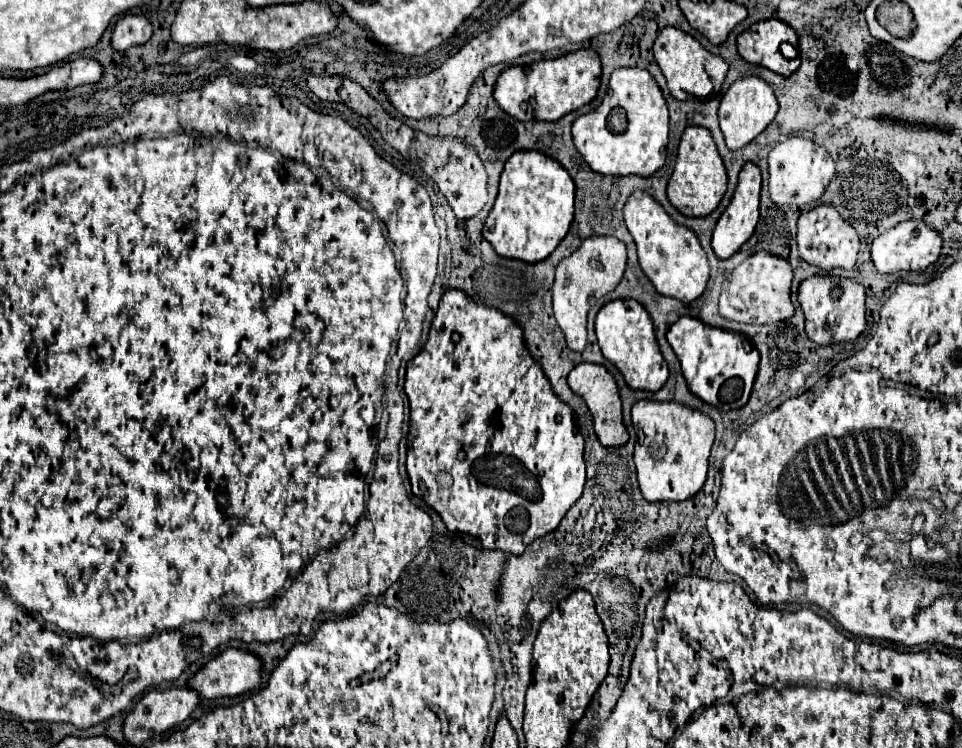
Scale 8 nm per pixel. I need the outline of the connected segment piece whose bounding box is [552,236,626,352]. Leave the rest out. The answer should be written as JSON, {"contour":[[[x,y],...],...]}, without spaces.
{"contour":[[[592,236],[582,240],[580,248],[562,260],[556,268],[556,280],[552,288],[554,298],[554,318],[564,330],[568,346],[574,352],[582,352],[588,344],[586,340],[586,316],[596,300],[612,292],[624,276],[626,268],[626,246],[614,236]]]}

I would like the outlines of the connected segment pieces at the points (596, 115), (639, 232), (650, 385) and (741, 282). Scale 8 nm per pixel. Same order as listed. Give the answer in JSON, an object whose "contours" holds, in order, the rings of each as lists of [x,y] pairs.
{"contours":[[[[618,68],[612,72],[602,104],[572,124],[578,152],[600,174],[652,176],[666,162],[668,106],[660,86],[642,68]]],[[[640,190],[632,192],[626,200],[624,220],[638,248],[640,268],[654,284],[654,288],[664,296],[672,296],[682,302],[696,300],[704,292],[710,272],[708,258],[700,246],[698,236],[690,228],[676,224],[652,196]]],[[[612,300],[596,316],[596,336],[602,354],[622,372],[626,384],[636,390],[658,392],[668,380],[668,368],[656,344],[652,320],[636,300]]],[[[764,250],[748,256],[728,278],[726,288],[720,294],[720,314],[726,320],[748,322],[748,324],[774,324],[790,318],[794,304],[790,302],[792,266],[780,256],[772,256]]]]}

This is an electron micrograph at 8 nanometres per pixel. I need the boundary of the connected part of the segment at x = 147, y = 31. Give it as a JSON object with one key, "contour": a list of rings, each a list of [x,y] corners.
{"contour":[[[124,16],[112,32],[112,50],[126,52],[128,48],[142,46],[152,36],[152,24],[144,16]]]}

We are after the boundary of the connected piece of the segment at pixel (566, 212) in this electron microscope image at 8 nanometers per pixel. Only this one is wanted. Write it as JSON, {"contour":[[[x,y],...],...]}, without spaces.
{"contour":[[[536,150],[514,152],[500,176],[500,190],[492,216],[486,218],[484,238],[500,256],[524,262],[540,262],[564,240],[574,218],[576,184],[572,184],[566,168]]]}

